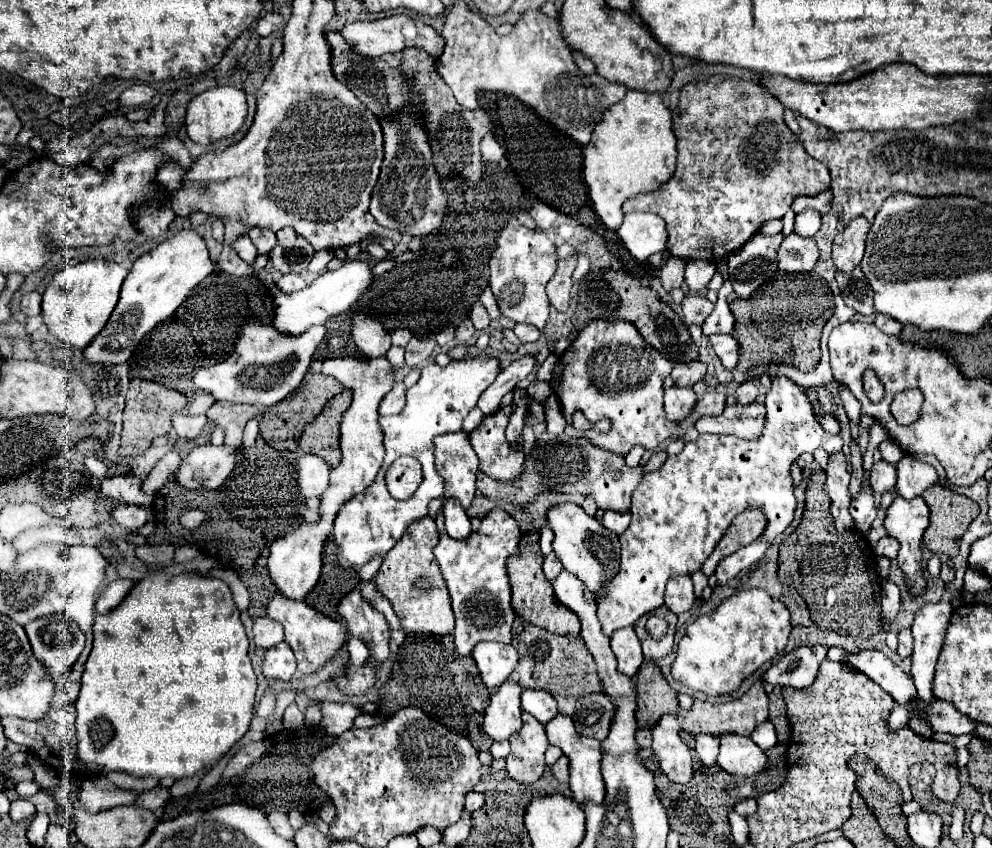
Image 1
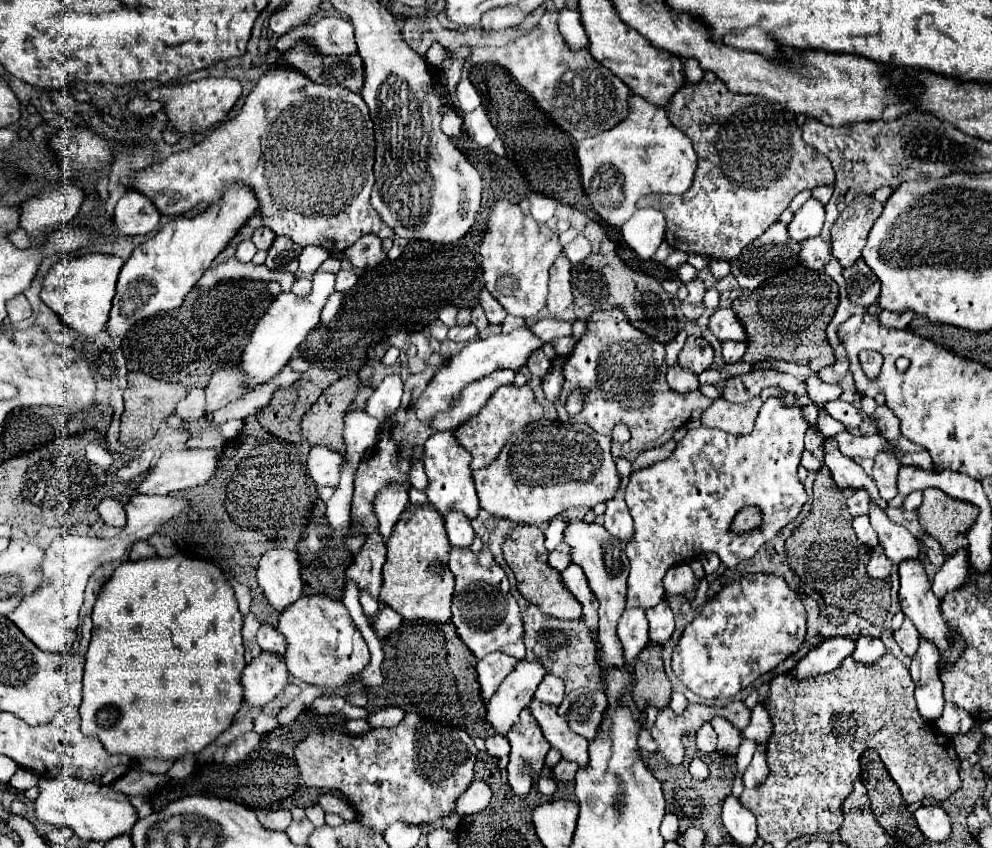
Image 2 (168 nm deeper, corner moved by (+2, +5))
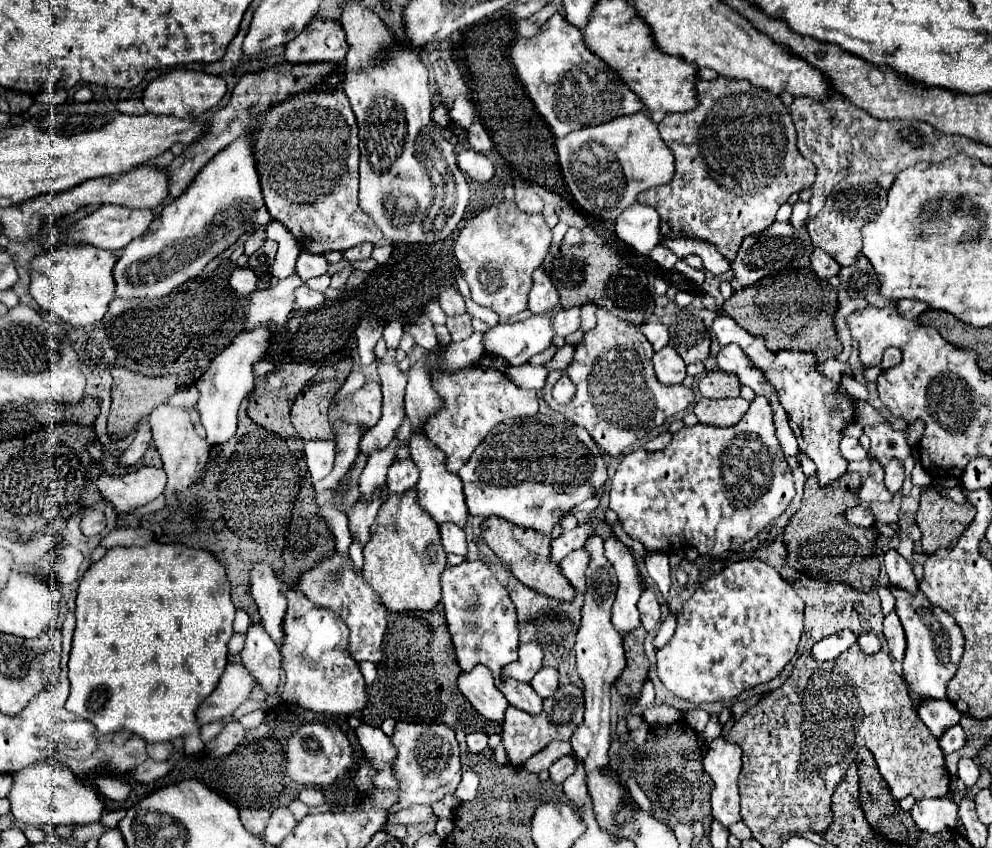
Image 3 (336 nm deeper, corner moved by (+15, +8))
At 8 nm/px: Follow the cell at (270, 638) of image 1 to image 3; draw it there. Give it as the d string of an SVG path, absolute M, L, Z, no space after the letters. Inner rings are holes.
M251 624L245 634L245 648L241 662L253 672L267 694L275 694L281 674L281 652L261 624Z

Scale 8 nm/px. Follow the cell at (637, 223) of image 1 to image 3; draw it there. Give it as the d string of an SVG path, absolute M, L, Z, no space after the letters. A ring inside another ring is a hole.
M631 204L615 222L615 234L639 254L649 254L661 240L659 216L647 204Z

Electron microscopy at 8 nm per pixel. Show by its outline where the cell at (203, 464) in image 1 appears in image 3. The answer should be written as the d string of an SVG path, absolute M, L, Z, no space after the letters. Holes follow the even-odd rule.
M143 466L137 472L125 474L121 478L113 478L103 474L97 480L97 488L109 500L117 514L123 514L119 520L119 526L133 526L137 528L139 520L129 516L129 512L137 506L149 504L157 496L161 496L163 486L165 486L165 470L163 468L153 468L153 466Z

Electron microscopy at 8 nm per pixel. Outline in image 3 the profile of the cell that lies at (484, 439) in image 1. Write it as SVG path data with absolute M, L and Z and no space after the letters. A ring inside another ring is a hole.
M465 368L461 372L433 374L433 388L443 400L443 408L437 416L425 424L427 438L447 454L449 472L457 474L459 468L469 460L473 450L483 442L487 432L507 418L533 416L539 410L537 392L515 386L503 372Z

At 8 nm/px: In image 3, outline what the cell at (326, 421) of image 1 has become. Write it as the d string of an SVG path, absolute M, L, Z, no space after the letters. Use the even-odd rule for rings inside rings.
M347 358L347 360L337 362L335 366L325 366L325 368L321 368L321 370L313 376L313 380L309 380L309 386L305 386L305 388L301 390L301 394L297 396L297 400L295 400L293 408L291 408L291 422L293 422L297 434L299 434L303 440L333 440L333 438L335 438L335 434L333 434L333 424L331 424L327 412L329 412L329 406L331 406L333 396L337 394L337 390L343 386L345 378L349 376L351 366L353 366L353 362Z

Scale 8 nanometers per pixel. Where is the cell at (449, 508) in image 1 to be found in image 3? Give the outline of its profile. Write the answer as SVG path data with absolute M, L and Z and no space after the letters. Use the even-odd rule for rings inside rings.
M447 522L447 524L441 524L439 526L441 530L441 542L443 542L443 548L445 552L453 552L453 554L467 554L467 544L465 544L465 532L453 524L453 522Z

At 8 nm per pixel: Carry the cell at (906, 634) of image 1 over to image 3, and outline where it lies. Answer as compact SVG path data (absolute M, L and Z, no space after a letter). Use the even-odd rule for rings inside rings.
M891 612L891 614L885 616L883 634L885 634L885 638L887 638L891 656L893 656L895 660L903 660L903 656L905 656L905 632L903 632L903 626L901 626L899 616L897 616L895 612Z

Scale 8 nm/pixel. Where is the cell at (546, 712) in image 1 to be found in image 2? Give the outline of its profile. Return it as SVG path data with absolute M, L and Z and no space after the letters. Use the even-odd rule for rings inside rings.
M548 673L548 675L542 679L542 683L538 685L534 697L536 697L538 701L542 701L542 703L560 705L560 703L562 703L562 697L564 697L564 683L562 683L562 679Z

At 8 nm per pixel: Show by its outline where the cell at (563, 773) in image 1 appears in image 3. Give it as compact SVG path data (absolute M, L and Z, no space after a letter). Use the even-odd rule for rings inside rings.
M563 756L559 758L557 762L553 762L553 766L549 768L549 774L551 774L551 780L561 784L569 774L573 774L573 768L575 768L575 758L573 756Z

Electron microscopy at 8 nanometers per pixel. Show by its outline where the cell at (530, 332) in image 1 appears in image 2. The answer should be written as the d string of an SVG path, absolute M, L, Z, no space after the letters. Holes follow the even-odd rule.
M546 317L538 323L534 323L530 329L544 341L552 341L558 337L568 337L572 335L572 323L574 321L564 321L564 319L556 319L556 317Z

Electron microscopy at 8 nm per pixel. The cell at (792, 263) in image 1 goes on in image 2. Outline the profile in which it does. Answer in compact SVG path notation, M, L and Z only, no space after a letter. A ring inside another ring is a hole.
M812 237L808 241L801 242L800 265L821 271L826 267L826 263L832 259L830 245L822 237Z

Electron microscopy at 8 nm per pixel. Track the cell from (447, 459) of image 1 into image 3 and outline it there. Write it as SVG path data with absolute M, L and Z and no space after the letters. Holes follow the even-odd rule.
M421 432L417 436L411 436L409 442L411 448L411 460L419 470L419 482L415 486L417 490L417 504L437 522L453 522L457 526L465 526L465 520L469 516L467 512L467 504L465 504L465 496L463 496L463 482L457 474L449 472L445 466L445 454Z

